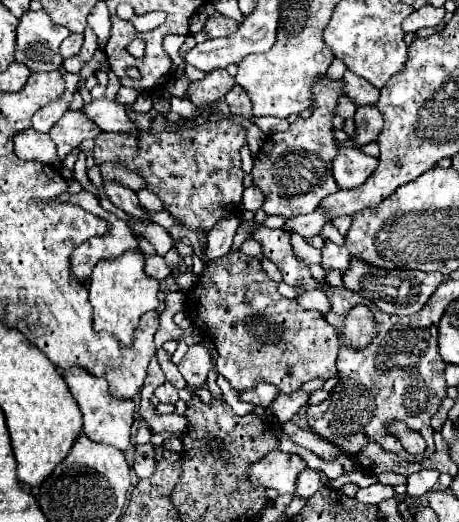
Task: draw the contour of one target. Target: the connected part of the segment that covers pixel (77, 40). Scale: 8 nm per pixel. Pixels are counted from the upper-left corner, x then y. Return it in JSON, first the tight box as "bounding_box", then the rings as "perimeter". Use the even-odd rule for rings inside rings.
{"bounding_box":[59,35,83,59],"perimeter":[[[69,35],[69,37],[63,41],[59,53],[61,53],[63,59],[73,57],[73,55],[77,55],[77,53],[81,51],[81,45],[83,45],[83,35]]]}

